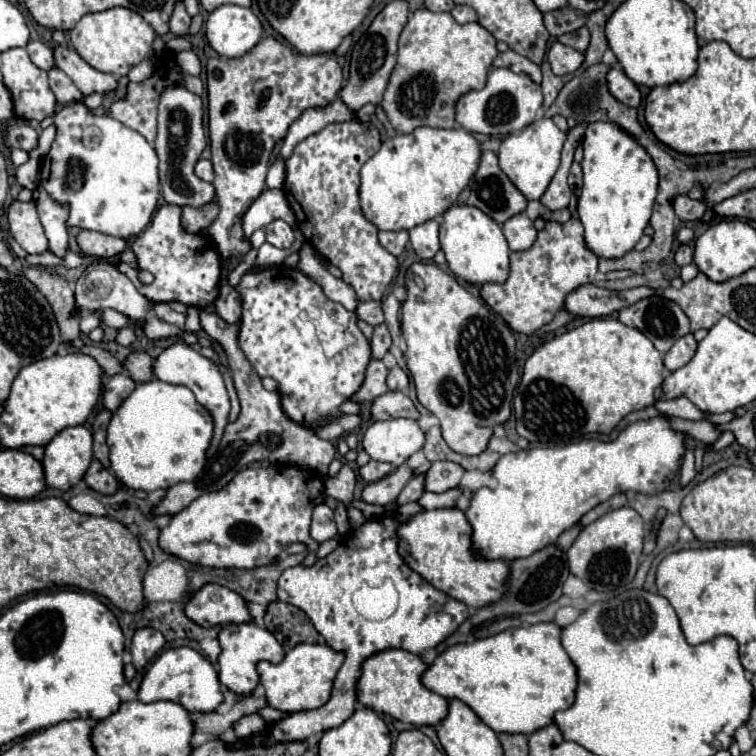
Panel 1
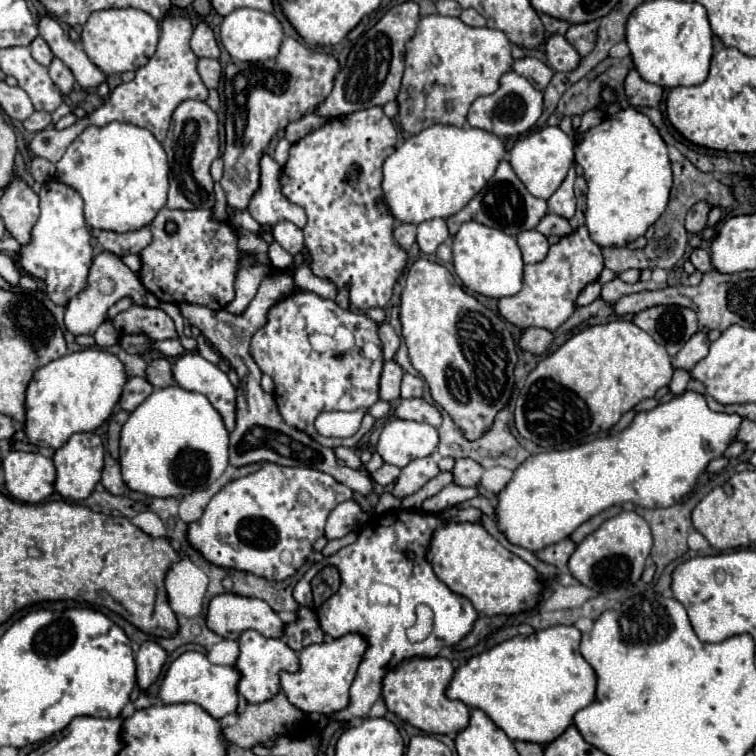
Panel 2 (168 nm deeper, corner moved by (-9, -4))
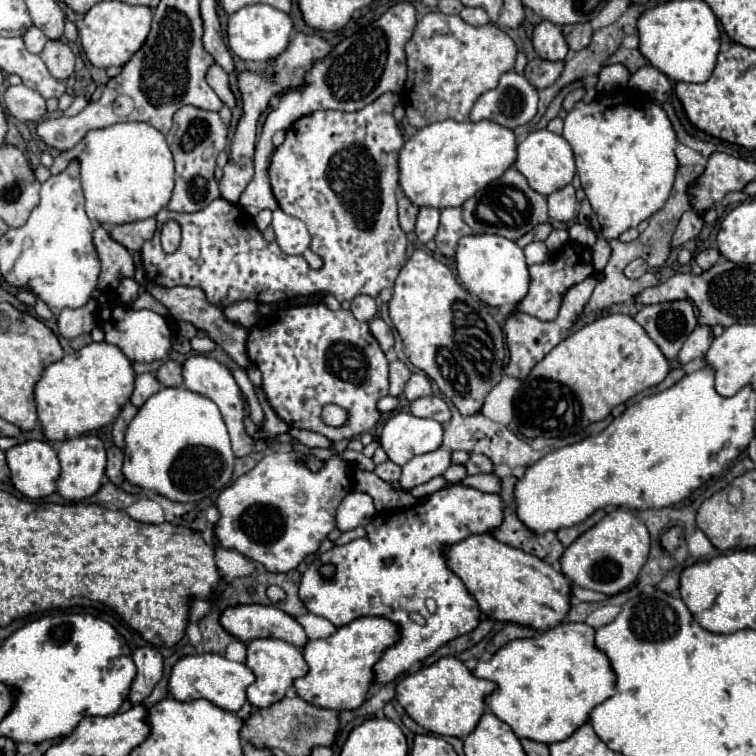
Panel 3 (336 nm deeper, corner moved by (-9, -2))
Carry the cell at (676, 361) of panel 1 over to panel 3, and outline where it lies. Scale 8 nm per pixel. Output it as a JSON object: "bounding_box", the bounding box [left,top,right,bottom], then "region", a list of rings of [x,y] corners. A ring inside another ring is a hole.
{"bounding_box":[677,326,713,366],"region":[[[697,326],[697,328],[689,334],[689,338],[685,340],[685,344],[683,344],[683,348],[681,348],[679,356],[677,356],[679,364],[683,366],[683,364],[691,362],[693,358],[705,356],[705,352],[707,352],[709,346],[711,346],[711,340],[713,340],[711,328],[709,328],[709,326]]]}

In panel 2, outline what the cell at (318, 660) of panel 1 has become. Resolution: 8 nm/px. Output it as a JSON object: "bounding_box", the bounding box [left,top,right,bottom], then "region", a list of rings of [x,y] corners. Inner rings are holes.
{"bounding_box":[281,634,367,714],"region":[[[347,634],[331,642],[311,644],[301,650],[299,662],[301,668],[295,674],[281,674],[281,690],[293,706],[307,714],[335,714],[349,704],[349,686],[357,674],[357,668],[367,650],[367,640],[361,634]]]}

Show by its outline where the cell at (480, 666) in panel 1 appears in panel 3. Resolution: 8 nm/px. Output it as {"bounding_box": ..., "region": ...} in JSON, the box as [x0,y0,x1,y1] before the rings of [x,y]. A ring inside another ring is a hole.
{"bounding_box":[473,622,615,744],"region":[[[563,622],[535,638],[519,638],[499,648],[491,660],[479,660],[473,674],[497,684],[497,690],[485,698],[487,708],[505,724],[511,726],[517,738],[529,738],[543,744],[553,744],[569,738],[581,724],[587,722],[589,712],[615,694],[615,674],[607,656],[593,644],[595,630],[587,624]]]}

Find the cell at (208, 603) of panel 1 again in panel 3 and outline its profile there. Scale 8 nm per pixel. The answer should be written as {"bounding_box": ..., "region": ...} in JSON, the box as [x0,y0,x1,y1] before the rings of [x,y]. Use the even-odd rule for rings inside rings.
{"bounding_box":[219,606,307,646],"region":[[[229,606],[221,612],[219,622],[225,632],[243,642],[249,642],[251,638],[279,638],[293,646],[305,646],[307,642],[307,636],[299,622],[275,606]]]}

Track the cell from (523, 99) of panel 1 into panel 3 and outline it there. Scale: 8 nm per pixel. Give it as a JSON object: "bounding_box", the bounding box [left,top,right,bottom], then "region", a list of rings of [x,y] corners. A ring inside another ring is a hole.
{"bounding_box":[469,70,537,130],"region":[[[511,70],[501,76],[497,88],[477,98],[469,120],[491,120],[513,130],[533,120],[537,114],[537,102],[537,88],[531,86],[523,74]]]}

